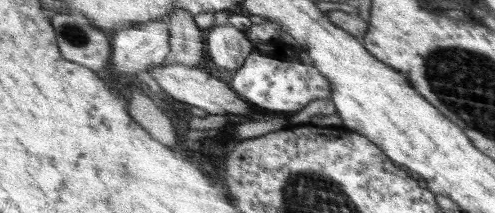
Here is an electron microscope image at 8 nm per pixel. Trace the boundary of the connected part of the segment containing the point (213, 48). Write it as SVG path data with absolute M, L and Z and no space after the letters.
M229 22L222 26L212 26L205 37L206 64L214 64L219 69L239 70L251 53L251 43L245 33Z

